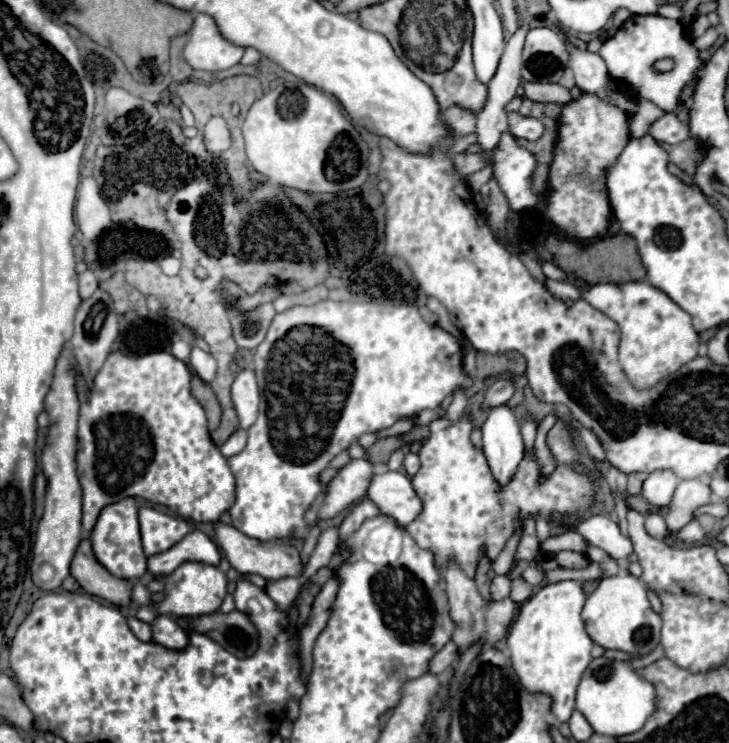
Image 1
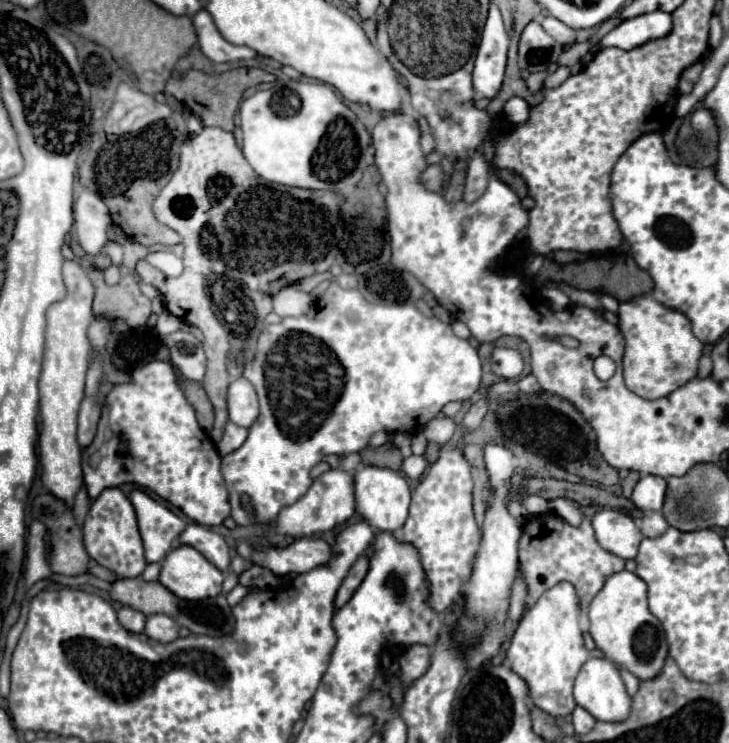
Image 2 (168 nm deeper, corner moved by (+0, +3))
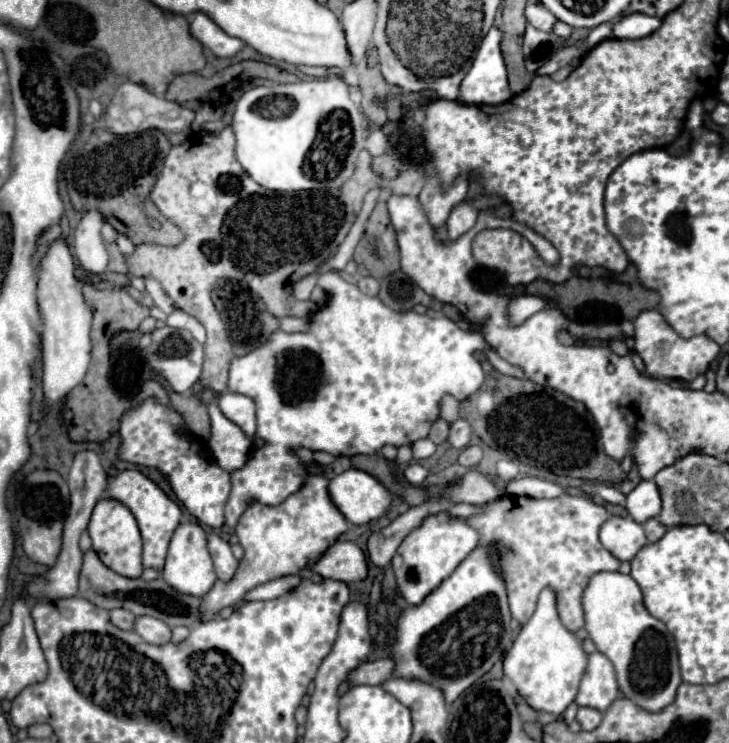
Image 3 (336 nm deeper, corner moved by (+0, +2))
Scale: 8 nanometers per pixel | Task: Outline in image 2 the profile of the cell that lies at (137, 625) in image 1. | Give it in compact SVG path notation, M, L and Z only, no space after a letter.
M120 607L118 609L118 621L132 633L142 633L146 625L146 615L132 609L132 607Z

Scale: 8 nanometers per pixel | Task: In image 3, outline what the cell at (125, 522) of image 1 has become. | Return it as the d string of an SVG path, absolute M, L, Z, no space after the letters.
M110 498L100 500L92 512L88 532L92 538L92 548L96 550L96 554L108 568L116 570L120 576L126 576L126 578L140 578L140 574L142 574L140 530L138 530L136 518L124 504L110 500Z

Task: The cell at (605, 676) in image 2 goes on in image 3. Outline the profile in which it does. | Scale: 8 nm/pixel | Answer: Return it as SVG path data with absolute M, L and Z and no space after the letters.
M602 652L588 654L588 664L580 682L576 704L604 712L618 698L618 694L620 690L612 662Z

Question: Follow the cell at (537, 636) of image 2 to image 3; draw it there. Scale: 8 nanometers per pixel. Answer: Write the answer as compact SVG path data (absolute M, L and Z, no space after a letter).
M548 588L542 590L538 596L538 604L536 604L532 618L522 626L518 638L514 640L512 648L504 656L506 678L512 680L512 684L518 688L520 696L534 710L542 710L542 712L550 712L550 714L560 716L574 702L574 698L578 694L578 684L584 674L584 666L586 666L586 652L582 650L582 642L570 630L566 630L562 626L562 622L558 618L558 610L556 610L556 596L552 594L552 590L548 590Z

